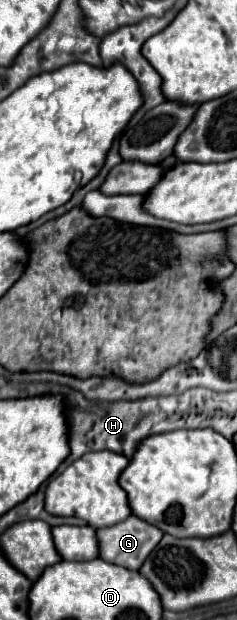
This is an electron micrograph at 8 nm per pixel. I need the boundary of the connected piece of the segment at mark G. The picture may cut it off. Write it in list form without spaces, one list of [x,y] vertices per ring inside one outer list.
[[[130,516],[124,522],[98,530],[100,558],[128,570],[140,570],[160,538],[162,530],[138,516]]]

